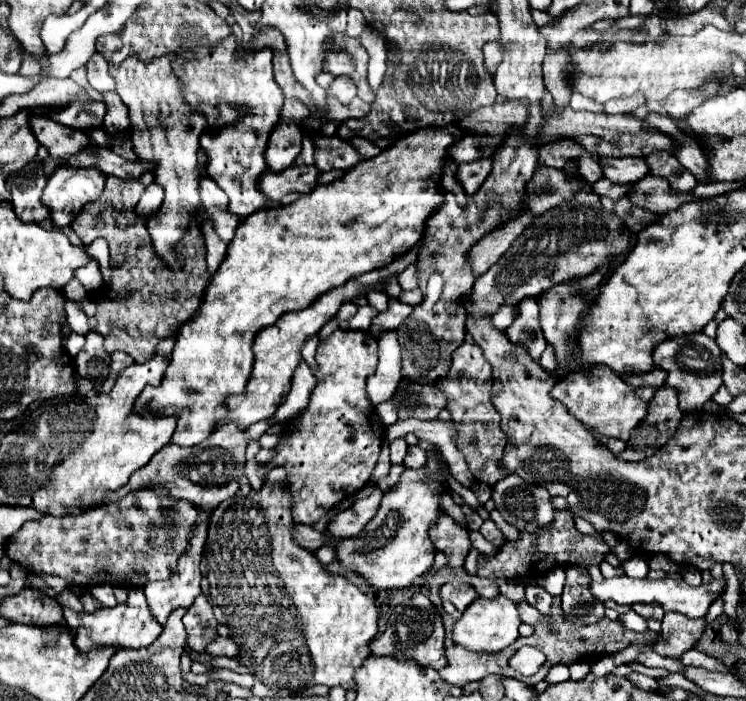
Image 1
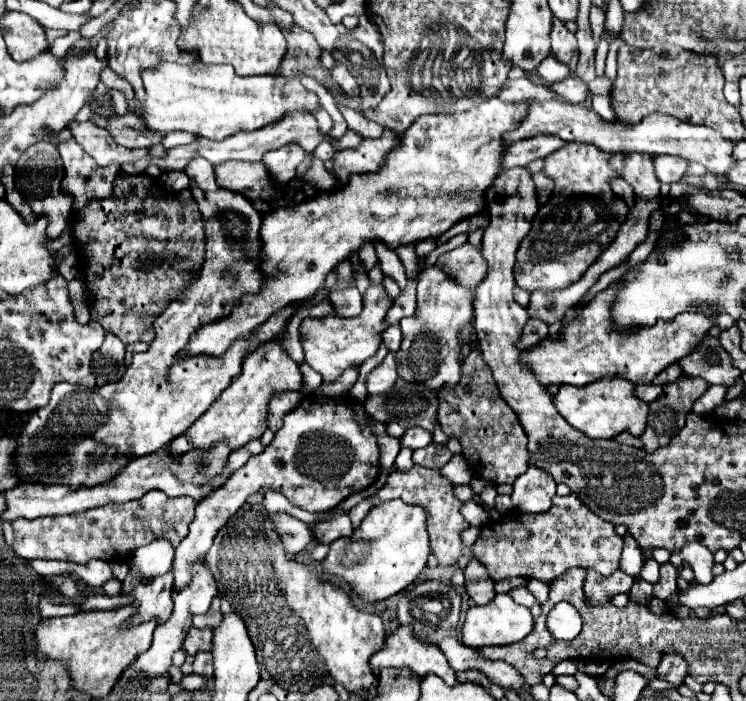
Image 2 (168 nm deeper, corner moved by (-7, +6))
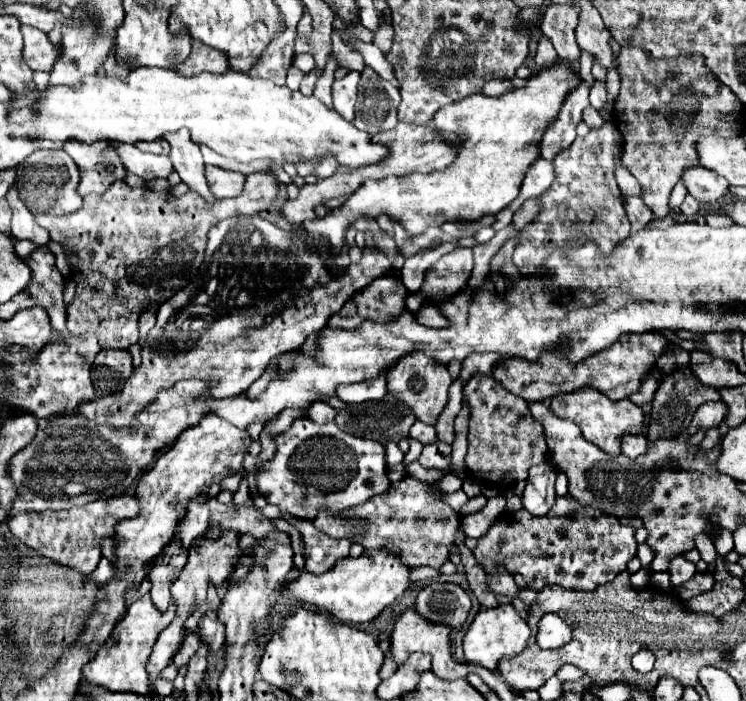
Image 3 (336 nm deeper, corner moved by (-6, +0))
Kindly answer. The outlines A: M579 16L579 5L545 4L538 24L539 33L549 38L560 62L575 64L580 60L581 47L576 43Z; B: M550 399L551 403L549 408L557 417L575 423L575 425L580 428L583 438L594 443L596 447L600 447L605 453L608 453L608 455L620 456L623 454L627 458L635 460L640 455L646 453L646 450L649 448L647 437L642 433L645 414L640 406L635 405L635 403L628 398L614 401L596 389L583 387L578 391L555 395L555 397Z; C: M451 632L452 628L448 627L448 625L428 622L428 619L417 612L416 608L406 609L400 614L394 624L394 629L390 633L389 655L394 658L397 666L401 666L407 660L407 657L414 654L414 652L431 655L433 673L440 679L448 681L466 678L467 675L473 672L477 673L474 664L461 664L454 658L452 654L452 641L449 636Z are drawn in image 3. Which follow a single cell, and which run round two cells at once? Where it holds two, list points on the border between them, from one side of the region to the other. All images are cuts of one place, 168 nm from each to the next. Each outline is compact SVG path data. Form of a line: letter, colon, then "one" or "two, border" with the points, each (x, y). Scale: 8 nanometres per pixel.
A: one
B: two, border (641, 432), (627, 434), (622, 438), (620, 443), (622, 453)
C: one

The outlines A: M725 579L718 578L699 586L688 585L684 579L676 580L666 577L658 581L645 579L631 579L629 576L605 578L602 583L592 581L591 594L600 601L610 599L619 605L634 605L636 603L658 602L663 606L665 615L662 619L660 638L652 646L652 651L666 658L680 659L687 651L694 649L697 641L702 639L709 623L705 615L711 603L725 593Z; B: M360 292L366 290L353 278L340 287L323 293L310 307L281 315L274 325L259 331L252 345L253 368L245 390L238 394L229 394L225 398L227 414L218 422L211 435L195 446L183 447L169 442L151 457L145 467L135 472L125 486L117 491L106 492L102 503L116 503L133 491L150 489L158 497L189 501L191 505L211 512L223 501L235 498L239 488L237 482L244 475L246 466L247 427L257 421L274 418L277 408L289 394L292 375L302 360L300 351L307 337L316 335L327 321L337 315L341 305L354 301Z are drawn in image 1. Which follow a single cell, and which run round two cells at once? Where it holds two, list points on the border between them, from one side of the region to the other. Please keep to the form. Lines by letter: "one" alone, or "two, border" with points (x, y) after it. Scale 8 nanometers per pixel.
A: two, border (665, 612), (674, 611), (691, 618), (703, 618)
B: two, border (217, 425), (234, 422), (245, 430)

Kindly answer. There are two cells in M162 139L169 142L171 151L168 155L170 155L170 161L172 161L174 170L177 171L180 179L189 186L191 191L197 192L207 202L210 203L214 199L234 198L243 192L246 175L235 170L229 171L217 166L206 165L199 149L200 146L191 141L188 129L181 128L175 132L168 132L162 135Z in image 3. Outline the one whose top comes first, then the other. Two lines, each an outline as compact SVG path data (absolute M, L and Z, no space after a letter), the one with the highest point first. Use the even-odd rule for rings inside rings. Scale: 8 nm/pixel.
M181 128L175 132L168 132L162 135L162 139L169 142L171 151L168 155L180 179L207 202L214 201L204 175L204 157L200 146L191 141L188 129Z
M205 164L204 175L210 193L217 200L234 198L243 192L246 175L241 172Z

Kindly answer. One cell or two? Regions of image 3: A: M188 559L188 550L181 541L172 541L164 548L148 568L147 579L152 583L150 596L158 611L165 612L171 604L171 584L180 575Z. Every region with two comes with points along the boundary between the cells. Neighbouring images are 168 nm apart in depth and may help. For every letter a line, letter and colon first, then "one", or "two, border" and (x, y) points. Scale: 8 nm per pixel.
A: one

